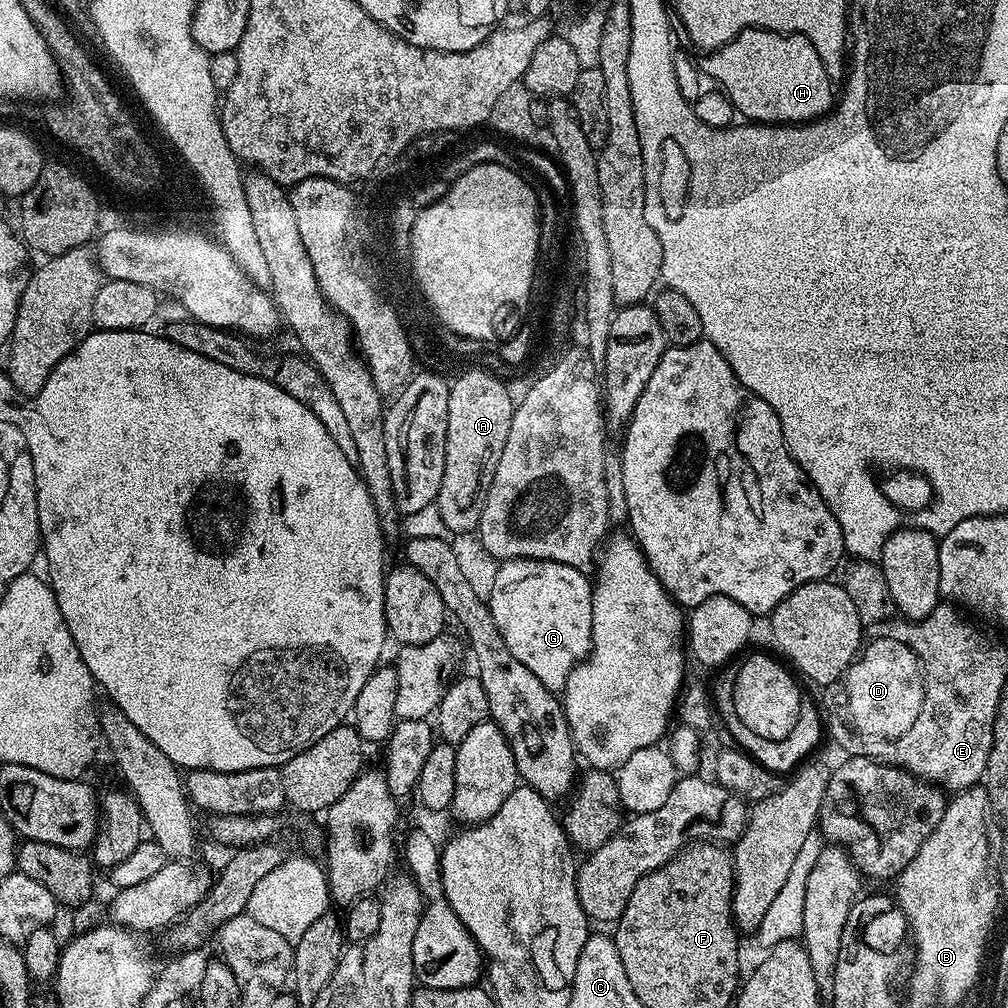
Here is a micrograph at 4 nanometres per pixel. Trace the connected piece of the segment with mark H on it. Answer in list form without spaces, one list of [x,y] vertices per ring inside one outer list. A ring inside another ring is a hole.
[[[747,28],[726,46],[709,51],[704,60],[704,72],[717,80],[719,91],[727,96],[733,108],[745,121],[757,124],[807,124],[827,117],[834,108],[832,80],[828,77],[825,57],[804,36],[769,32],[765,28]]]

